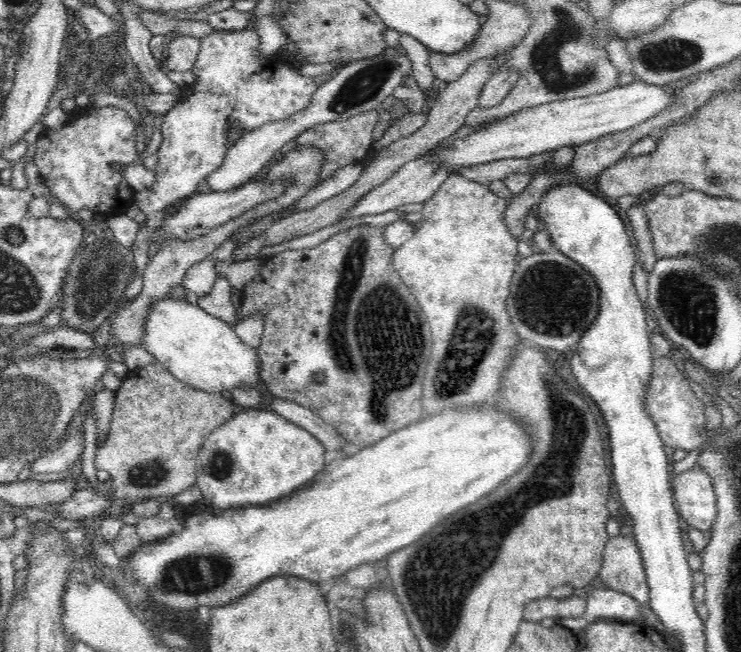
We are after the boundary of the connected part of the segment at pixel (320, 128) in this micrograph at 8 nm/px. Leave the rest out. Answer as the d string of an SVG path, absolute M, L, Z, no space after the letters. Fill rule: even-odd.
M383 107L346 118L346 120L334 120L334 122L325 122L309 128L296 138L296 143L306 147L316 147L316 149L322 149L326 153L326 162L322 164L320 168L320 182L324 182L329 176L332 176L341 166L348 166L354 163L360 163L362 158L368 156L370 148L375 144L372 139L374 134L374 128L376 128L376 122L380 120L382 114L390 114L390 110L385 110Z

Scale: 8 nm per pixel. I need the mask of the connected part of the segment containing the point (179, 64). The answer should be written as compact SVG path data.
M181 36L172 39L167 48L168 68L172 72L188 72L196 64L200 53L201 38Z

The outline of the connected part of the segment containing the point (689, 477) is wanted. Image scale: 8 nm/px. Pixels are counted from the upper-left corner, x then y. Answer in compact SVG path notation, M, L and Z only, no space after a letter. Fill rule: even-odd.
M697 464L674 477L671 484L678 514L707 535L718 516L718 497L710 475Z

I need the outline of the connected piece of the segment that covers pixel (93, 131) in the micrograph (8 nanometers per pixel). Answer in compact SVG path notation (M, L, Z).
M88 105L78 116L73 110L60 128L44 128L36 141L33 160L41 182L70 214L82 208L104 218L125 212L134 203L135 190L124 180L122 171L114 168L114 162L122 167L139 160L135 129L128 112L116 106L95 109Z

